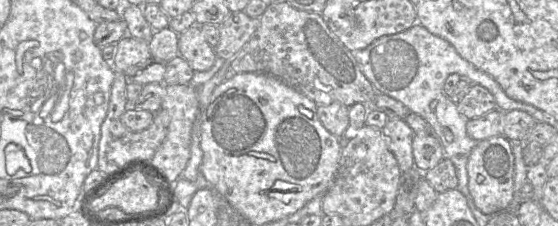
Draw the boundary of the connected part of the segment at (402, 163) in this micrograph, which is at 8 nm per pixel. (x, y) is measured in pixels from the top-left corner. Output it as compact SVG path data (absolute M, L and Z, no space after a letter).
M389 119L381 131L388 141L389 149L397 160L399 169L403 172L414 167L412 152L414 132L405 120Z

